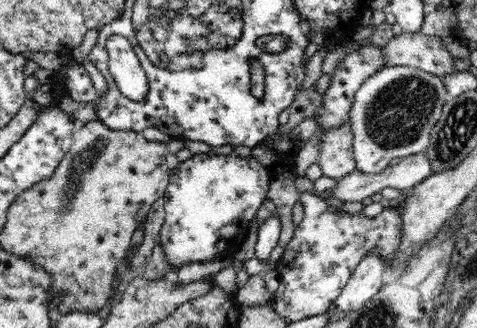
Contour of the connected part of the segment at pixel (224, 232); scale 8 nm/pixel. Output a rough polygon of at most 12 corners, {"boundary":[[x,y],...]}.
{"boundary":[[254,155],[173,168],[169,279],[240,248],[277,173]]}

